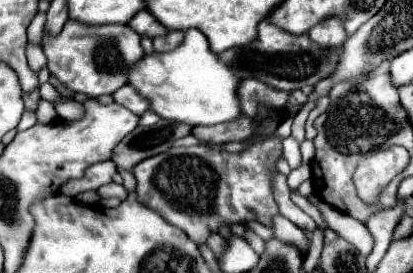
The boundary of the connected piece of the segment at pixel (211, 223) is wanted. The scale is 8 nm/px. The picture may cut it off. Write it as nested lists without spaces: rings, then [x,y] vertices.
[[[267,105],[257,109],[253,117],[255,133],[245,141],[247,147],[243,151],[231,153],[221,145],[171,147],[165,153],[137,163],[133,175],[137,179],[139,203],[151,207],[167,223],[185,231],[195,245],[205,245],[209,235],[217,233],[223,225],[259,221],[273,227],[273,217],[279,209],[273,199],[271,181],[277,173],[275,163],[281,159],[281,137],[275,135],[279,121],[275,113],[277,111]]]

